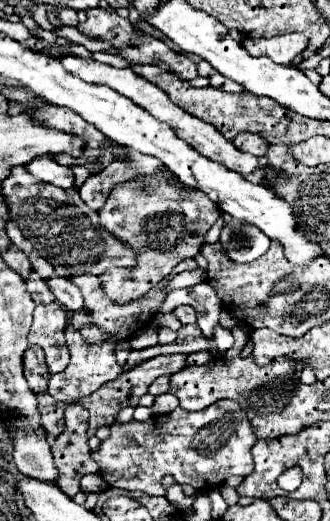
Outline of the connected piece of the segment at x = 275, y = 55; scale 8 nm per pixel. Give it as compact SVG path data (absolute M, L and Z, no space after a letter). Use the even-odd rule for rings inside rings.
M285 34L275 38L245 38L243 48L251 56L267 56L275 64L287 66L299 52L303 52L309 46L309 38L305 34Z

